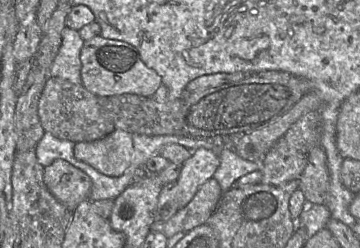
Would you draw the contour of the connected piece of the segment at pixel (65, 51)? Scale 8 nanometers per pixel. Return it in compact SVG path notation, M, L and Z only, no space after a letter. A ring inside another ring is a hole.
M67 26L63 29L62 43L51 66L52 77L82 85L80 53L84 42L77 30Z

